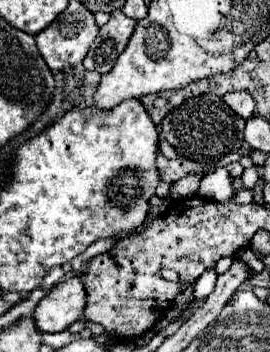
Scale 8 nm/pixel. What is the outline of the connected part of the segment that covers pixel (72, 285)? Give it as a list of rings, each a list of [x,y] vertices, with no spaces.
[[[78,276],[56,284],[36,306],[34,322],[40,332],[62,332],[80,320],[86,306],[86,290]]]

